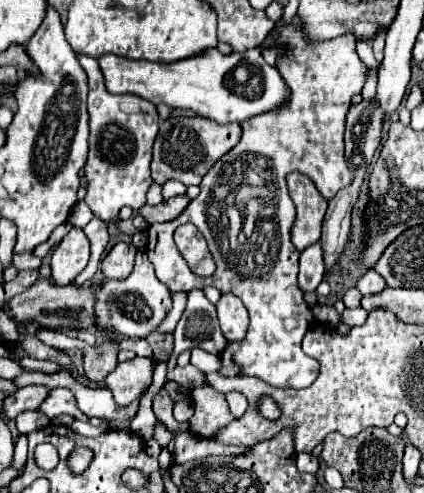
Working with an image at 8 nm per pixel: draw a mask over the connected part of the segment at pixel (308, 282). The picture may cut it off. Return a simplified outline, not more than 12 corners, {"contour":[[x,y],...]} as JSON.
{"contour":[[318,241],[300,253],[298,285],[316,291],[324,279]]}

